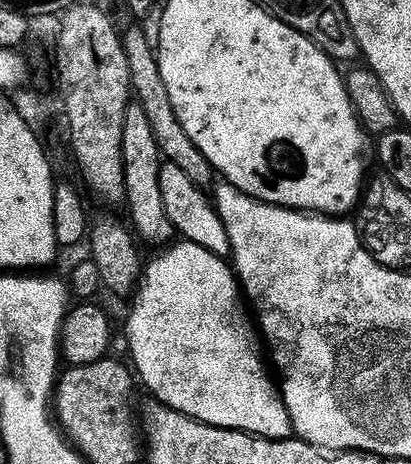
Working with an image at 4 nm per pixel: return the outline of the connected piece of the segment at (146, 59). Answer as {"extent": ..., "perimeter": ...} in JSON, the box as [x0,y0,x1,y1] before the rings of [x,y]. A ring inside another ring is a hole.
{"extent":[121,27,214,186],"perimeter":[[[140,27],[124,29],[121,41],[123,50],[127,54],[127,70],[129,71],[129,87],[132,95],[143,106],[143,114],[147,114],[147,122],[151,125],[151,134],[155,134],[155,142],[159,146],[162,157],[168,163],[179,166],[191,182],[205,186],[214,179],[214,169],[210,168],[207,158],[203,158],[201,151],[187,138],[187,130],[179,126],[179,118],[175,118],[175,110],[171,106],[171,98],[167,98],[167,90],[163,86],[163,78],[159,74],[157,54],[146,45]]]}

